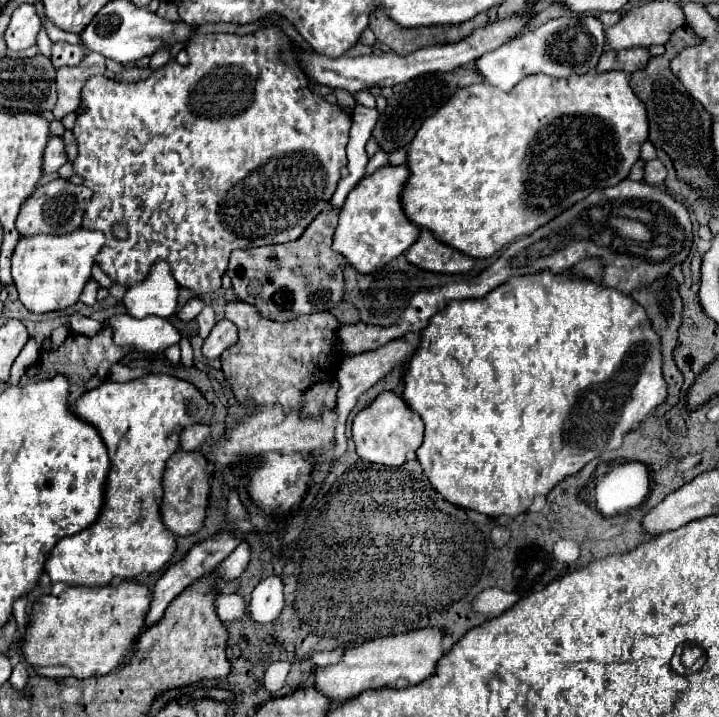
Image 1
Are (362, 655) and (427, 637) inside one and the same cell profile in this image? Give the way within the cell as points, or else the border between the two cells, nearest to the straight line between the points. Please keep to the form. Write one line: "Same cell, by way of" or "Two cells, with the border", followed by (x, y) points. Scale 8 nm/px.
Same cell, by way of (394, 644)

